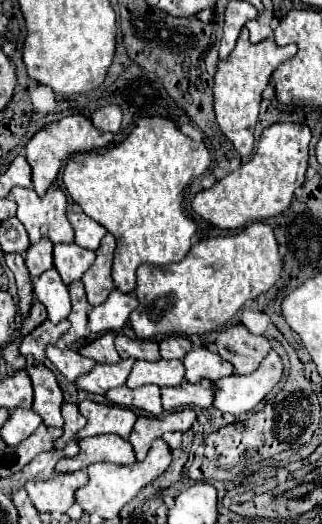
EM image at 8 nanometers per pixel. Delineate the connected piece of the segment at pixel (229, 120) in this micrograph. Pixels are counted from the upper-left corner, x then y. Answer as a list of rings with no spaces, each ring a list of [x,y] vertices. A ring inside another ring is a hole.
[[[243,28],[233,52],[229,58],[219,60],[217,72],[213,76],[213,108],[215,108],[215,118],[221,128],[221,132],[233,142],[237,152],[241,156],[251,156],[253,152],[253,130],[257,124],[257,114],[259,114],[259,102],[261,102],[261,92],[269,84],[269,78],[273,70],[283,64],[285,60],[293,58],[297,52],[295,44],[287,46],[277,46],[271,38],[261,40],[259,44],[249,42],[249,32]]]

